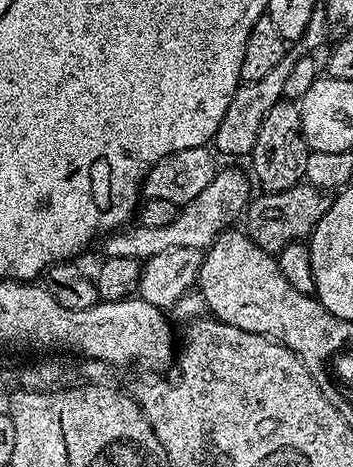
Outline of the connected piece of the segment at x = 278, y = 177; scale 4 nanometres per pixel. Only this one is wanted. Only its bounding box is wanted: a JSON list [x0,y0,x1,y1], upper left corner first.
[252,99,312,193]

